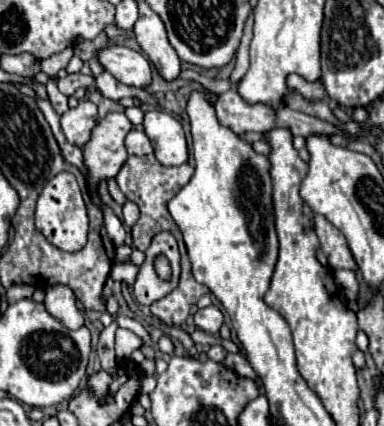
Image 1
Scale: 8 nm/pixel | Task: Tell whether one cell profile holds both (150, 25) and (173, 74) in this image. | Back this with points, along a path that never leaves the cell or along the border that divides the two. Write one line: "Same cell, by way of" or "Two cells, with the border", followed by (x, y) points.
Same cell, by way of (160, 50)

